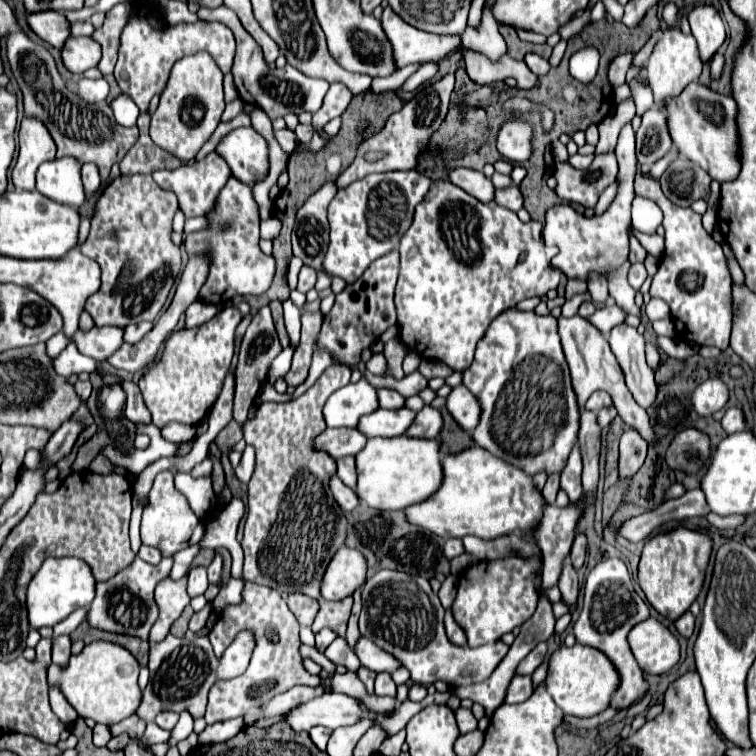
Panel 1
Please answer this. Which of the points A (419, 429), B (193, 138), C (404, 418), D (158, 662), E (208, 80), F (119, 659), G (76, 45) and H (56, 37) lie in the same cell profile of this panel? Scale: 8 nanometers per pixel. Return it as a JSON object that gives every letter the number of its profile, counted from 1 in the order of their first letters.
{"A":1,"B":2,"C":3,"D":4,"E":2,"F":5,"G":6,"H":7}

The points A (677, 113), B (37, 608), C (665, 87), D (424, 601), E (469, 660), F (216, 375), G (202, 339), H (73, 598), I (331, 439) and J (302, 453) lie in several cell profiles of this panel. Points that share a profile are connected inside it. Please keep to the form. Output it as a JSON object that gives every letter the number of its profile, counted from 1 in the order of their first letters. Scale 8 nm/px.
{"A":1,"B":2,"C":3,"D":4,"E":4,"F":5,"G":5,"H":2,"I":6,"J":7}

